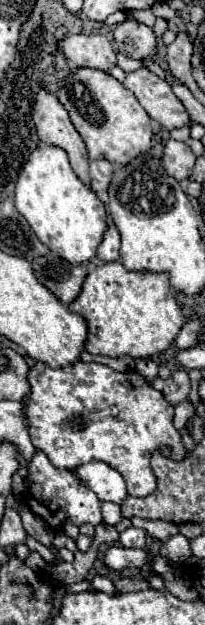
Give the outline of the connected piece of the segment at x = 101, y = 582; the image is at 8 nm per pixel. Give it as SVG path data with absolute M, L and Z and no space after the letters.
M96 573L94 581L92 581L92 587L94 587L96 591L104 591L104 593L114 593L114 583L112 583L112 581L108 579L108 577L100 575L100 573Z

